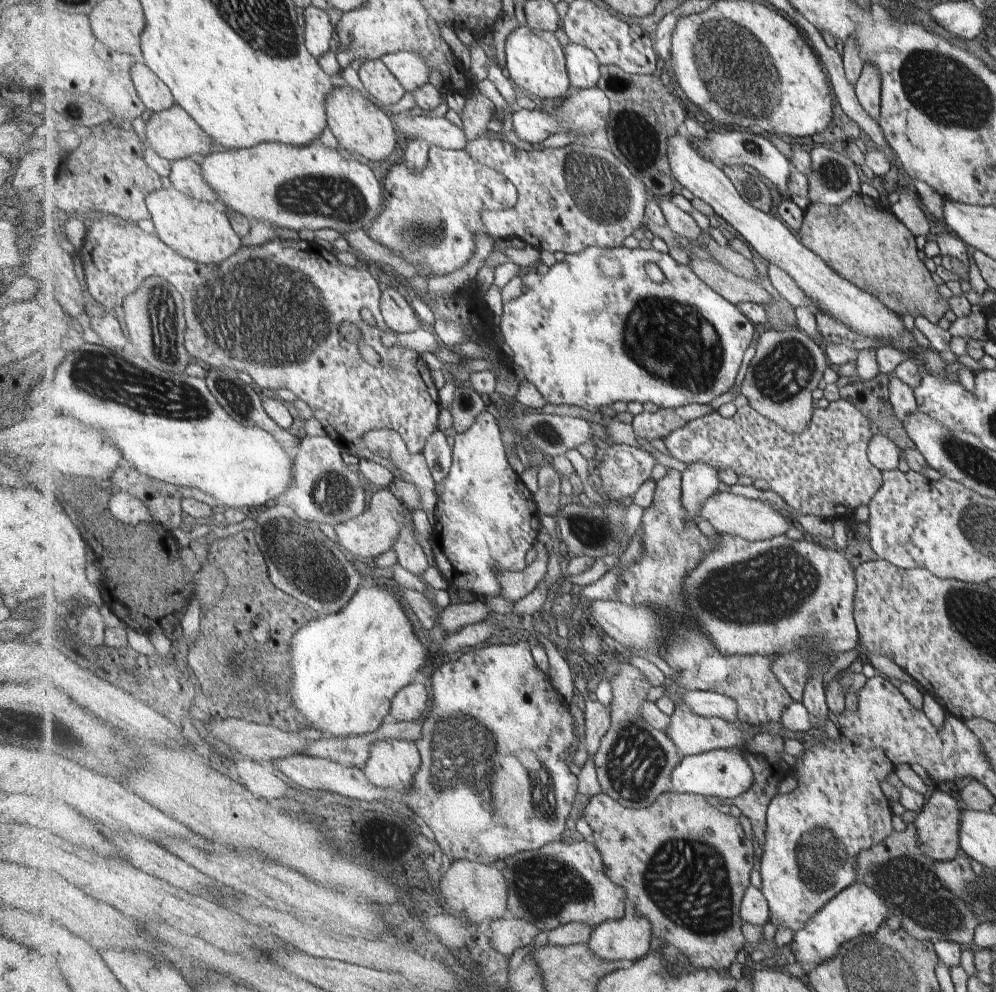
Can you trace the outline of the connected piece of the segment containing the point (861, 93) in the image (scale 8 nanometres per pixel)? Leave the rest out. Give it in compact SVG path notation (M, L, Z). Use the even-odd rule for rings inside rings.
M864 62L861 78L855 84L855 90L861 106L878 121L882 109L882 84L879 68L873 62Z

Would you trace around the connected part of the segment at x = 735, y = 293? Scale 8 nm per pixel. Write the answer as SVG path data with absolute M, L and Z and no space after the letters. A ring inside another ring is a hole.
M692 259L690 267L707 286L714 288L715 292L726 297L728 301L731 301L731 304L754 302L755 304L766 305L772 301L769 292L766 292L759 283L737 276L735 272L725 270L715 261Z

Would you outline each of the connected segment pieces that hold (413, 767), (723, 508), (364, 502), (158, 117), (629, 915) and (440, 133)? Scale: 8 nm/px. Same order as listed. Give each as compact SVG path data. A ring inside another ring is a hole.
M389 738L373 742L363 770L368 780L379 788L413 792L415 774L421 764L422 758L416 741Z
M719 492L705 502L701 517L707 520L717 533L743 536L751 541L763 541L784 535L791 528L791 519L783 511L777 511L769 501L745 498L733 492Z
M306 431L304 433L302 443L295 448L293 482L287 488L285 496L290 499L291 508L299 518L313 522L313 525L323 522L336 531L339 524L357 520L371 508L373 494L370 484L358 466L343 462L342 446L329 435L309 436Z
M173 104L169 110L153 111L145 124L146 140L150 148L160 157L172 162L189 157L204 159L211 152L215 140L205 132L203 126L179 104Z
M628 902L626 915L596 927L588 944L591 952L603 960L637 961L650 953L652 937L651 922L637 912L633 902Z
M405 112L392 115L391 120L399 127L409 140L423 138L430 146L441 146L447 149L466 149L470 143L463 128L455 126L445 117L433 116L431 113L411 116Z

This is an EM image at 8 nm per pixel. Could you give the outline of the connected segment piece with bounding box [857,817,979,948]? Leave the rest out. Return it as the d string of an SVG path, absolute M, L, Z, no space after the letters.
M909 817L903 832L890 832L887 840L871 850L863 850L857 859L857 881L869 884L883 896L889 915L899 918L911 938L919 941L949 941L961 948L972 947L975 928L975 910L965 900L973 898L967 884L975 880L969 859L960 850L953 861L934 862L919 850L917 830Z

